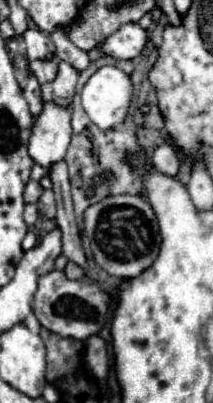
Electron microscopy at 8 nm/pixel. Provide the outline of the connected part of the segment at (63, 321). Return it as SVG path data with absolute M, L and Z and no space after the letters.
M51 271L39 279L39 287L33 297L33 313L45 329L61 337L75 337L79 341L85 341L89 335L99 333L99 329L107 321L109 295L87 279L69 281L63 271Z

